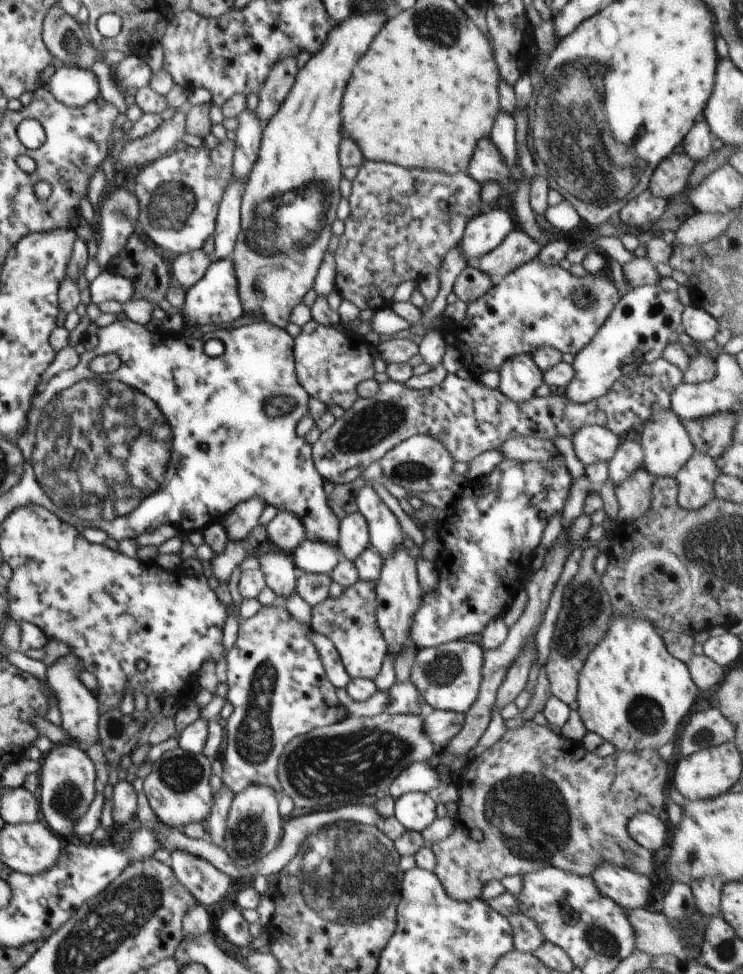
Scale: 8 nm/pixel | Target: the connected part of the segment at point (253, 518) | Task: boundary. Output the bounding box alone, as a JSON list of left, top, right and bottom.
[222,498,266,541]

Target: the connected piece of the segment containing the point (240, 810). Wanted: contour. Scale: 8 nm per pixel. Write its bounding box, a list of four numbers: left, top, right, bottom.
[223,784,284,868]

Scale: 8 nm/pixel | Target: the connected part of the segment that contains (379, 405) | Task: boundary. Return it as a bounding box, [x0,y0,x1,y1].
[312,373,678,485]

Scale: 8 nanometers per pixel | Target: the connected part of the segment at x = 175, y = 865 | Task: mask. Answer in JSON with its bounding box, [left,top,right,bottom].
[170,850,232,906]

